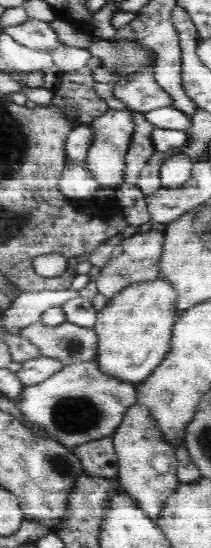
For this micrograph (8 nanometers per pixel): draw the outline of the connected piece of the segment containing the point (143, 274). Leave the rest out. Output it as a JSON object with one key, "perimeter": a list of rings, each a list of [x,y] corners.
{"perimeter":[[[153,227],[150,232],[137,233],[115,246],[111,258],[98,273],[96,280],[98,292],[107,297],[107,300],[111,300],[121,289],[133,281],[151,281],[159,277],[164,240],[165,233]]]}

